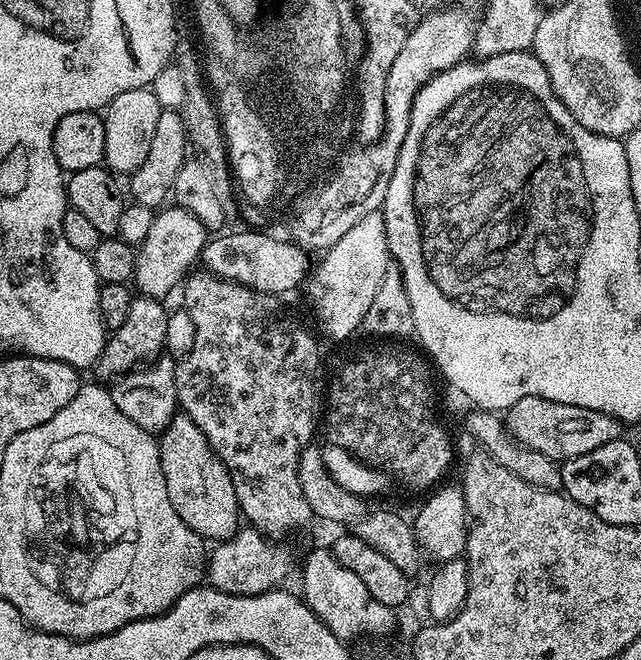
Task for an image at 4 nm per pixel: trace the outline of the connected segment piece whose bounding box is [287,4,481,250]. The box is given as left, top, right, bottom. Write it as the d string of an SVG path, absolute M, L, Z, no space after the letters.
M456 4L453 8L444 8L441 12L421 15L414 26L410 38L406 38L406 46L394 58L394 66L390 66L390 74L386 74L386 94L384 95L384 115L382 128L396 128L392 132L392 140L376 140L380 148L373 148L372 156L360 156L352 168L344 168L340 172L340 180L328 188L328 196L312 194L312 200L300 208L300 213L293 215L288 224L287 235L291 243L299 244L305 250L320 248L327 250L354 227L354 222L362 222L366 214L377 211L384 203L386 186L390 170L396 165L396 156L400 153L402 142L406 138L408 120L412 116L412 100L420 92L427 80L432 79L437 72L444 72L465 59L467 52L471 53L476 40L476 25L480 23L481 13L472 8L463 8Z

